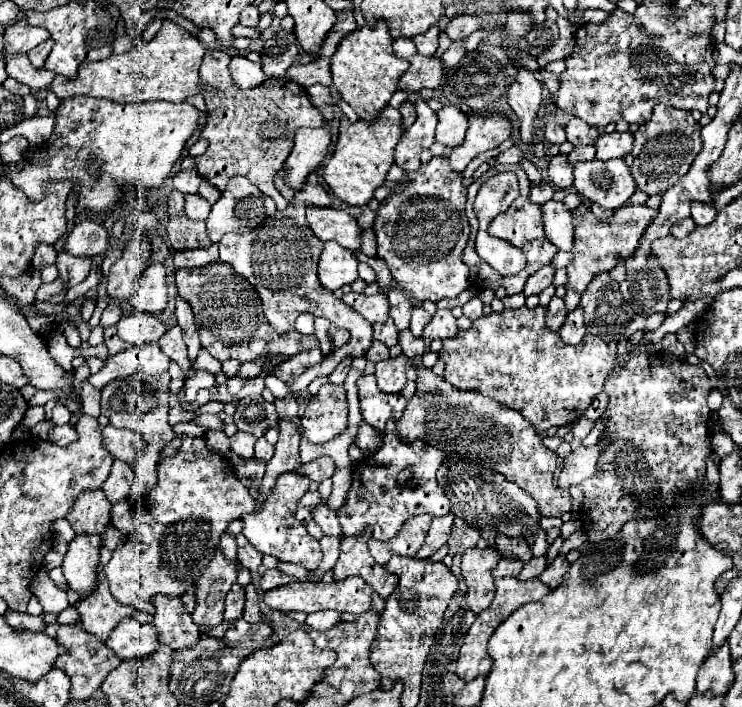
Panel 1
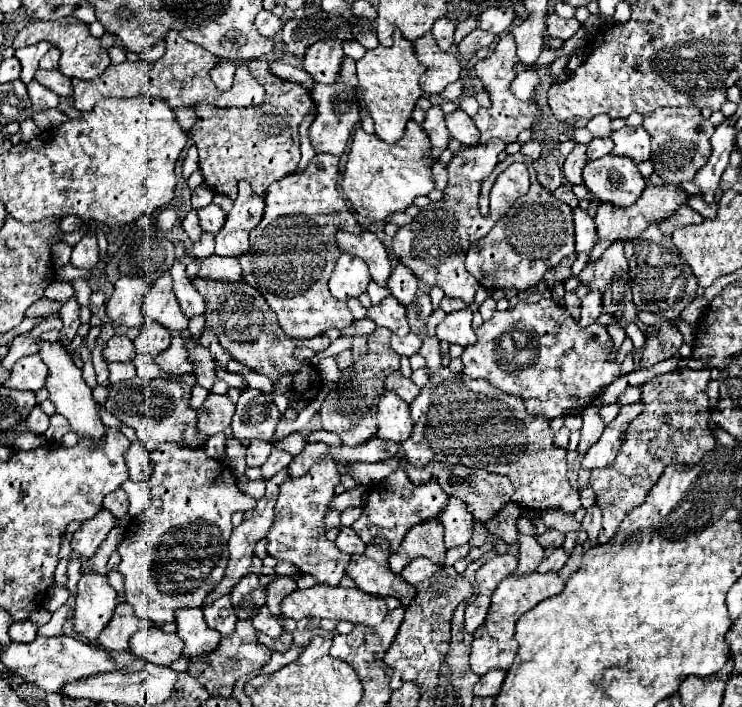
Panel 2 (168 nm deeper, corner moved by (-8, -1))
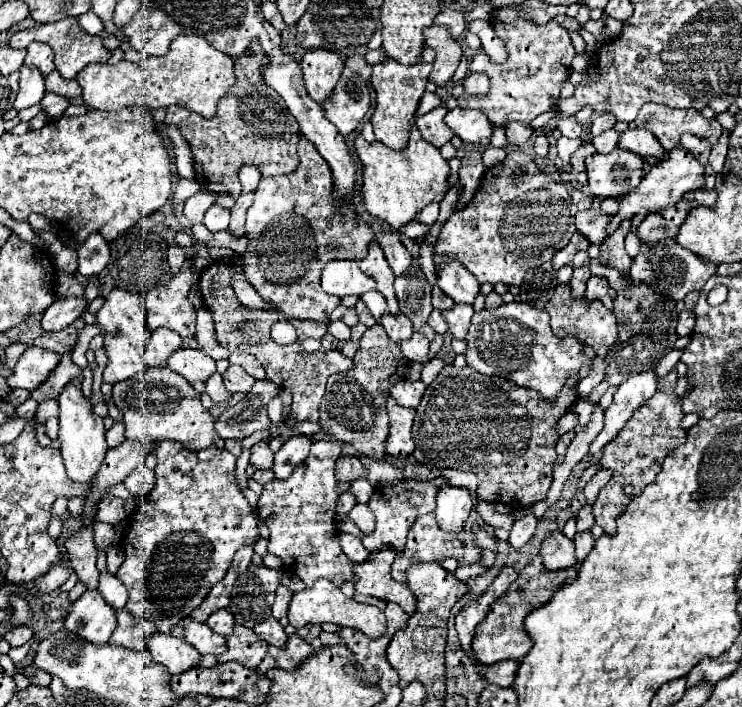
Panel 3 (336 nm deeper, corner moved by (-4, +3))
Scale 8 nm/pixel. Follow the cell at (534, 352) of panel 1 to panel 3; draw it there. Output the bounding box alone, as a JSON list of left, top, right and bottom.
[466,303,592,401]

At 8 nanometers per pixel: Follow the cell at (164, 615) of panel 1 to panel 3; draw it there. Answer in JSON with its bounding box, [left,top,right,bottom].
[182,617,226,655]

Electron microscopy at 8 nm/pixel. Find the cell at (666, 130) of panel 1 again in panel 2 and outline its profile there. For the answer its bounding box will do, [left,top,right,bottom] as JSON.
[642,107,714,183]

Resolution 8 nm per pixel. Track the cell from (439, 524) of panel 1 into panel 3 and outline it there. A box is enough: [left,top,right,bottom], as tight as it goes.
[436,485,472,533]

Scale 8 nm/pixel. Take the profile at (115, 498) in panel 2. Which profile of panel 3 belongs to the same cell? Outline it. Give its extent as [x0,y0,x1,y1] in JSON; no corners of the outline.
[96,497,126,525]

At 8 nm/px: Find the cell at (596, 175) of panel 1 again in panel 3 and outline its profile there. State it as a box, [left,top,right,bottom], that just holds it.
[586,147,644,197]

